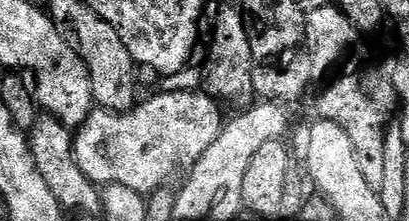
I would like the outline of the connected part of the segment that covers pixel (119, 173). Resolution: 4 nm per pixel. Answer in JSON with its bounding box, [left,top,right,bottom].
[73,88,222,192]

